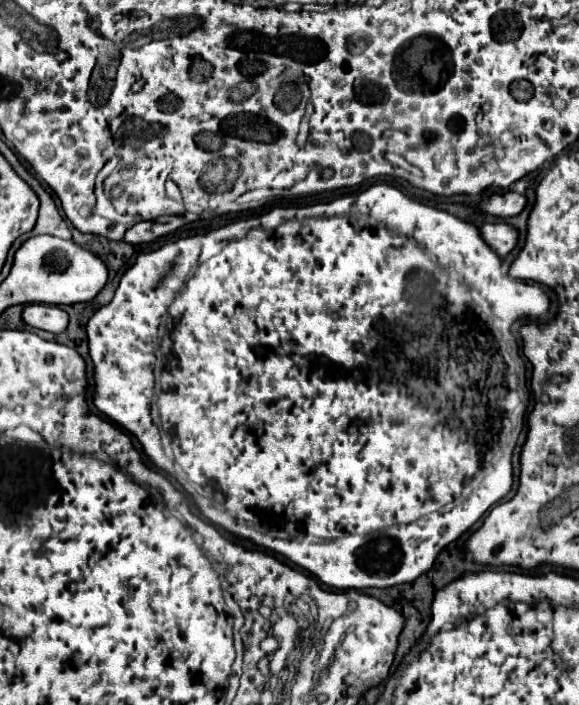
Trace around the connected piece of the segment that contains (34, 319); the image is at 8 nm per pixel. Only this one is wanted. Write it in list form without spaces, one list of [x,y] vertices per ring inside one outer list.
[[[29,304],[23,310],[23,320],[39,330],[47,330],[53,334],[61,334],[67,330],[69,324],[69,314],[61,310],[59,306],[49,306],[49,304]]]

